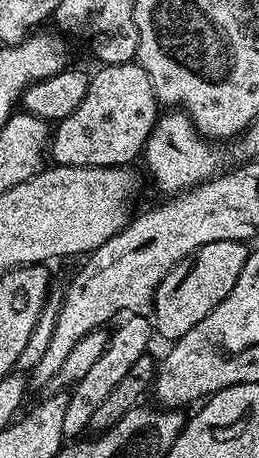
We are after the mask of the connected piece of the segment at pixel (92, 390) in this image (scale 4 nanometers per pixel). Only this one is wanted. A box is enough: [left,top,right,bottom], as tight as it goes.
[63,315,155,437]

